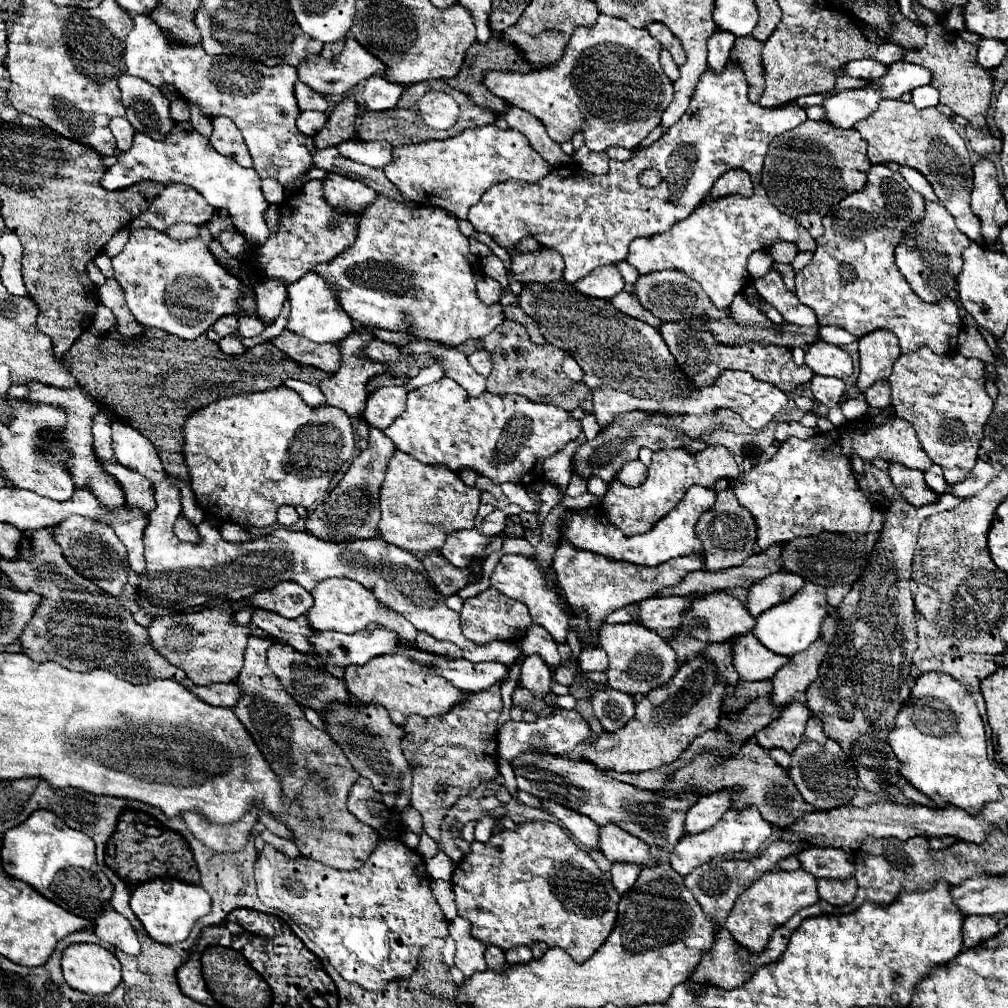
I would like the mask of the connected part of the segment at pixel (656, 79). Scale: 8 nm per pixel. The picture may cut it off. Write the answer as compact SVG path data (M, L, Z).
M600 14L592 28L578 28L572 34L562 60L552 68L528 74L488 72L484 84L492 94L508 100L508 104L514 104L542 120L548 136L560 144L570 140L572 134L582 132L586 146L594 152L602 152L610 146L634 148L660 124L660 116L674 96L672 80L662 72L658 62L660 50L662 46L644 28L634 28L622 18Z

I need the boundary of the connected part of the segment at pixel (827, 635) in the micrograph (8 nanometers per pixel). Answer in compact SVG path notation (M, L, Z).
M830 614L826 618L826 624L822 624L822 636L806 648L806 652L798 652L798 656L792 656L792 662L786 664L776 672L772 678L772 692L770 700L774 702L774 708L784 708L790 704L800 692L806 692L806 688L816 680L820 662L834 640L834 628L836 628L836 614Z

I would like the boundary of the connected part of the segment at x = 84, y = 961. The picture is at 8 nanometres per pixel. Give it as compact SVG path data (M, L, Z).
M72 944L64 950L62 972L66 982L86 994L110 994L122 982L118 958L100 944Z

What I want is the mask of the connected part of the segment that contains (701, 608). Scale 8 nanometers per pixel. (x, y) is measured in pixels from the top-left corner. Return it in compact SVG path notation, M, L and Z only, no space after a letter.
M716 590L712 594L698 596L698 598L692 600L690 610L682 612L682 622L676 630L670 632L668 640L676 638L678 634L688 630L688 636L692 636L692 638L698 638L698 640L704 640L704 642L724 642L724 640L748 634L754 628L754 624L756 624L756 620L746 612L746 606L740 600L732 598L724 590Z

